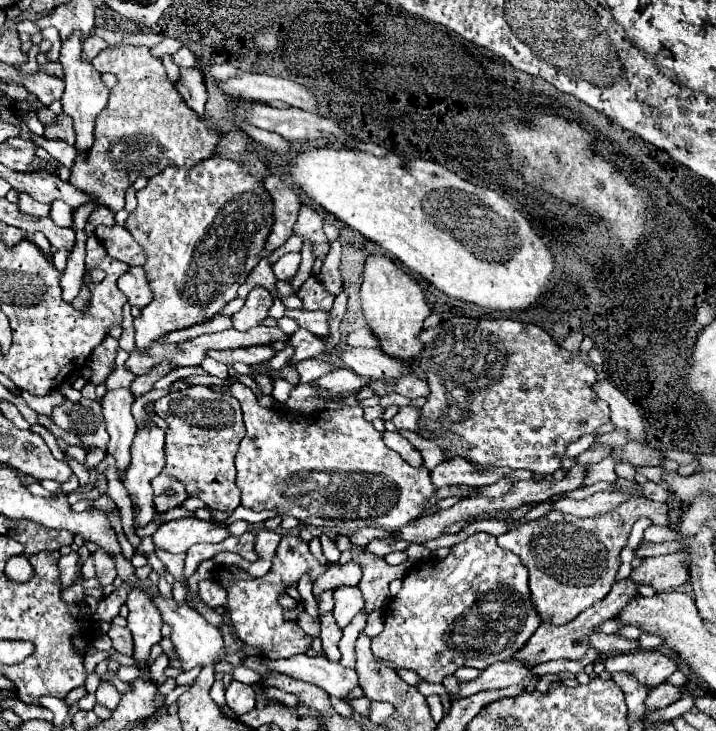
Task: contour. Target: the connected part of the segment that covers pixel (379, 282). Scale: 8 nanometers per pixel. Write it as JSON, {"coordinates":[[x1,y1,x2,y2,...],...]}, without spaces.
{"coordinates":[[370,255,366,261,360,301,368,329,378,339,378,347,384,349,384,353,388,353,390,357,400,357,402,361,406,359,412,363,424,349,418,335,422,333,424,319,432,313,424,301,420,285,410,279,400,267,396,267,388,257]]}

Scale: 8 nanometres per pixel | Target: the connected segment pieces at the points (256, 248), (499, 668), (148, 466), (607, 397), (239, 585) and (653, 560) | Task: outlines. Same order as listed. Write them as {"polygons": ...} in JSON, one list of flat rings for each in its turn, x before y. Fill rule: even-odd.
{"polygons":[[[212,155,196,163,190,171,168,167,164,173,154,175,148,185,136,193,136,199,138,207,128,215,124,227,146,253,142,269,154,291,154,301,134,319,136,347,148,347,170,331,212,319,236,297,238,287,260,261,260,251,272,229,272,197,254,175,246,173,244,165]],[[520,661,496,663,496,665,490,665,488,669,484,669,480,673,480,677,460,683,456,699,470,697,470,695,480,693,480,691,502,689,502,687,508,687,508,685,526,685,528,691,532,691,534,679,536,679,536,675,532,675,532,671,528,667,524,667]],[[144,425,132,441,132,463,124,487,132,493,134,525,148,525,156,513,150,479,164,469,164,431,158,425]],[[610,381,596,383,594,391,598,393,600,399,604,399,610,405,614,429,626,431,628,441,638,441,638,443,646,445,646,429,644,429,640,411]],[[294,535,282,537,278,545,278,555,274,557,272,567,264,577,252,577,246,571,236,567,220,567,216,571,216,581,228,593,228,605,224,607,224,613,230,615,236,635,246,645,262,647,266,651,264,657,270,657,270,659,284,659,296,653,306,653,308,645,312,643,312,637,306,635,298,627,298,623,284,621,284,609,278,605,278,595,282,595,288,585,298,585,298,579,304,573,310,573,316,579,324,571,326,567,316,561,316,557,308,549,308,543]],[[678,551,662,557,648,557,640,567,632,569,630,577,640,585,650,585,656,591,670,591,688,581,686,553]]]}

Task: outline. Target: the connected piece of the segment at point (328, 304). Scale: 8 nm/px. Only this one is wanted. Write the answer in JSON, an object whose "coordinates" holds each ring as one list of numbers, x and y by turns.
{"coordinates":[[310,277,296,295,302,299,306,311,330,311,334,303,332,295,324,291,324,287,316,277]]}

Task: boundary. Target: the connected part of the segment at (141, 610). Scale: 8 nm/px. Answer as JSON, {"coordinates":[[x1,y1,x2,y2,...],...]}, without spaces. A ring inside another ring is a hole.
{"coordinates":[[132,589,128,593,126,605,130,609,128,615,128,629,132,631,134,637,134,661,138,669,148,669,148,659,150,659,150,649,152,645,160,643,162,635,162,617,158,613,158,609,154,607,152,599,140,591,140,589]]}

